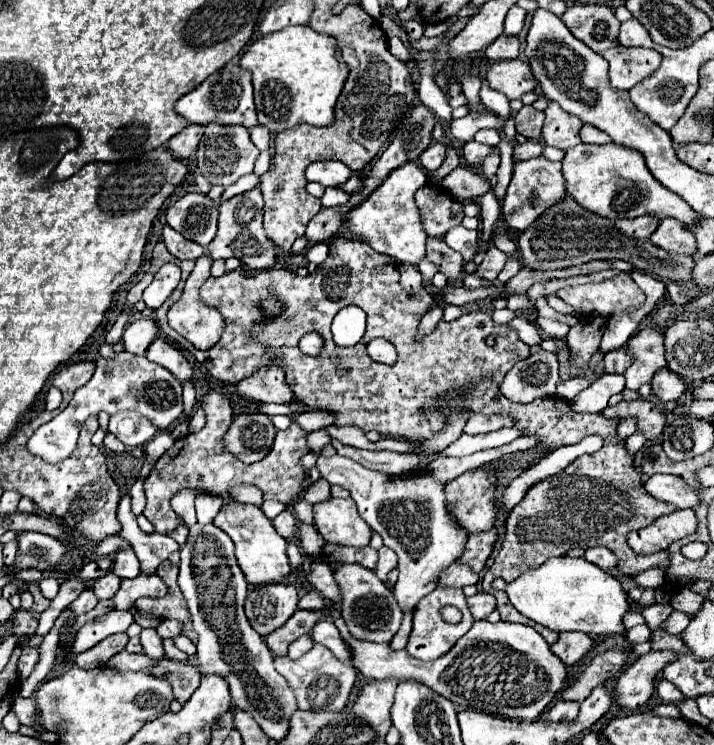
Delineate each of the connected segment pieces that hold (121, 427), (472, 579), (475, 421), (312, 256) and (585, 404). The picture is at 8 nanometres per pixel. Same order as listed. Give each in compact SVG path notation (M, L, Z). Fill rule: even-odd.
M120 412L120 414L114 414L110 418L108 430L120 442L124 442L128 448L144 446L158 432L156 426L152 426L152 422L148 422L148 418L144 418L144 416L136 414L136 412Z
M454 562L452 566L448 566L448 570L444 570L440 574L440 582L438 586L454 586L454 588L464 588L466 584L476 584L478 582L478 574L472 572L466 564L462 562Z
M472 414L470 420L464 426L466 434L486 434L492 430L500 430L500 428L508 428L514 424L512 416L484 416L484 414Z
M318 242L318 244L312 244L306 252L306 258L308 262L314 262L314 264L322 264L326 258L328 258L328 242Z
M604 374L604 378L596 380L592 386L582 390L572 402L570 408L574 412L602 412L614 394L624 390L624 376L622 374Z

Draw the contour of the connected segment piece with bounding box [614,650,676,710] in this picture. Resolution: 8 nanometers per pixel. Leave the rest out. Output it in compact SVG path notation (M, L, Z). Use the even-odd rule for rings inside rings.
M672 650L648 652L634 660L634 664L616 680L616 704L622 708L638 710L654 692L654 678L672 662L676 654Z

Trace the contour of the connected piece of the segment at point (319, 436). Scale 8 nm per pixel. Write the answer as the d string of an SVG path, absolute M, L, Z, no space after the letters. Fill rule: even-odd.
M316 430L316 432L310 432L308 434L308 444L310 444L310 452L314 454L320 454L322 452L322 446L326 446L330 442L330 436L326 430Z

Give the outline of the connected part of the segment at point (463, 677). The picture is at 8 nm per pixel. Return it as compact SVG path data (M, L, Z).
M342 618L334 624L344 642L352 646L352 664L368 680L418 680L440 696L450 698L458 708L474 708L488 714L500 714L504 718L532 722L540 718L546 706L566 684L566 666L556 654L552 654L546 640L530 626L478 620L448 654L432 662L420 662L406 650L392 650L388 644L366 642L350 636Z

